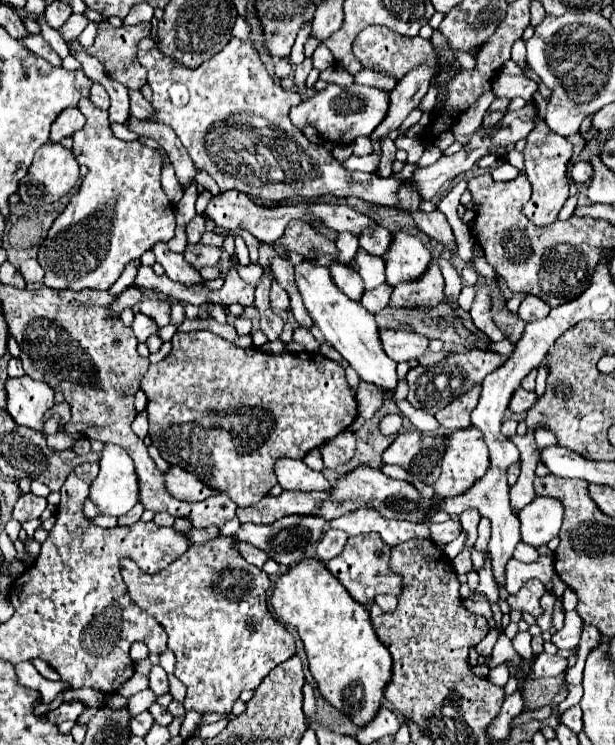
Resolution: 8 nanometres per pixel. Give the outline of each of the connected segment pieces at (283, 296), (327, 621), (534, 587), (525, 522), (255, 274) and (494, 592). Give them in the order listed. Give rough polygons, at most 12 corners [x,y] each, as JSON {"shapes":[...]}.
{"shapes":[[[271,284],[271,306],[289,310],[289,294]],[[317,558],[275,582],[321,696],[377,716],[391,654]],[[527,580],[515,596],[507,598],[511,608],[529,612],[533,618],[543,614],[539,600],[545,586]],[[537,496],[519,512],[521,542],[539,548],[559,534],[563,506]],[[239,266],[245,282],[259,284],[263,278],[261,266]],[[489,556],[479,570],[479,586],[473,594],[485,596],[489,604],[499,602],[499,590],[491,574]]]}

